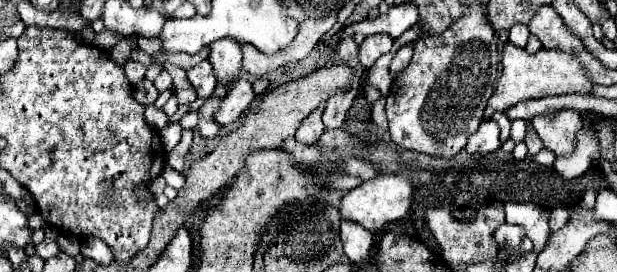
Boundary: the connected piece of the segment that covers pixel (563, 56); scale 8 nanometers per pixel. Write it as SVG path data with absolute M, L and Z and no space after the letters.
M506 43L502 51L502 77L498 81L496 93L490 97L490 103L484 111L484 119L490 119L496 111L506 111L508 107L526 101L526 99L540 99L548 95L564 95L564 93L592 93L592 81L580 65L580 59L576 53L568 51L552 51L552 49L540 49L536 55L528 55L524 49Z

